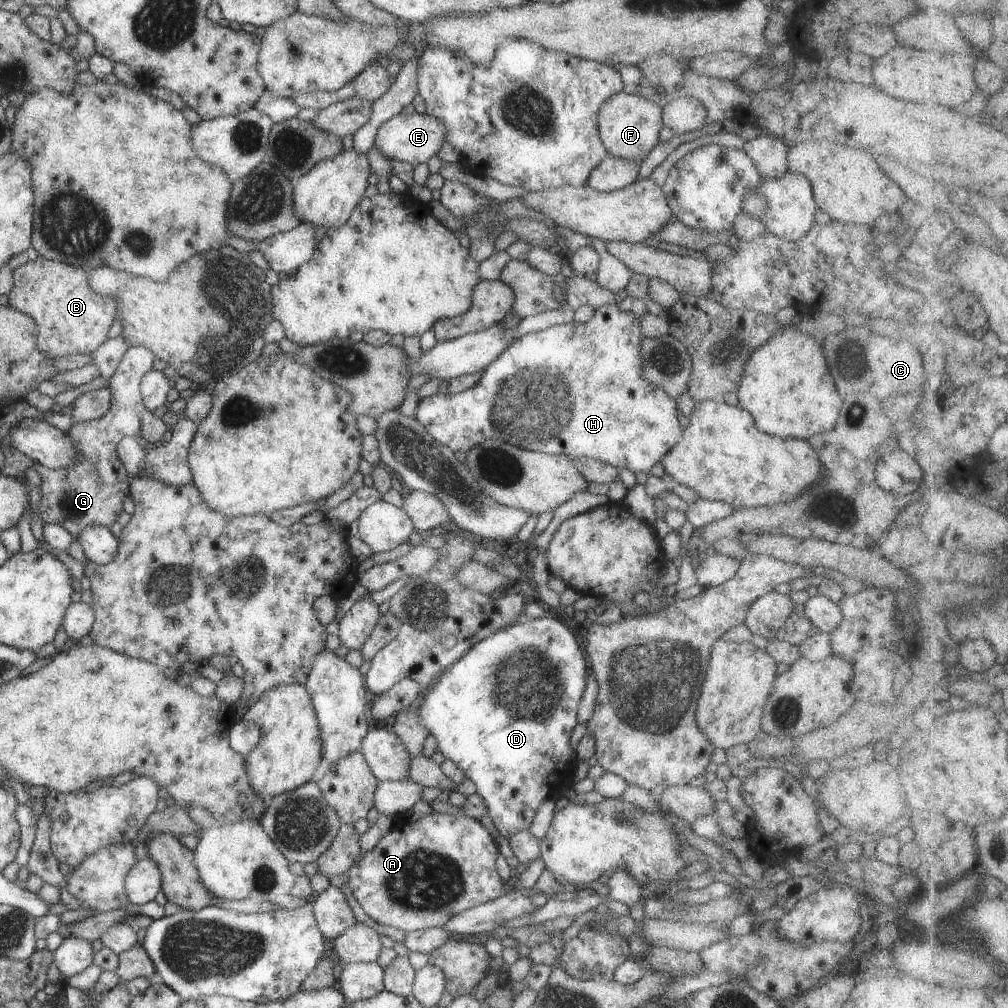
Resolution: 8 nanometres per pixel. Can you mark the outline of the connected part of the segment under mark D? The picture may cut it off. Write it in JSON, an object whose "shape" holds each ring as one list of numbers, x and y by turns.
{"shape":[[551,616,527,620,523,623,516,623,512,626,497,630,490,636,477,642,468,652,465,652,454,664,448,665,442,674,435,680,435,683,424,690,418,704,418,722,428,730,428,734,434,736,438,742,438,750,445,758,452,760,460,770,477,786,482,798,486,800,488,815,492,818,494,826,502,836,514,836,515,832,529,830,538,808,556,787,563,789,569,778,574,774,574,761,577,755,570,746,570,734,577,724,577,710,582,694,586,688,586,660,578,645,576,636,568,630,560,620]]}

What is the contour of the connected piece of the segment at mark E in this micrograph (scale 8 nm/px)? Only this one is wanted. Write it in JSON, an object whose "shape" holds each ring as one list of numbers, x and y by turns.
{"shape":[[399,113,390,117,390,120,384,121,384,124,380,126,375,144,387,159,400,160,415,167,420,163,428,162,432,156,436,155,444,143,444,136,446,136,446,128,442,120,436,120,434,116,426,113]]}

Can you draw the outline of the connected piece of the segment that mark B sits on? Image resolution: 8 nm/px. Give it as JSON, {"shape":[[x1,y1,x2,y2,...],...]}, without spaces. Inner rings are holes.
{"shape":[[42,256,29,260,27,263,13,270,13,285,9,296,9,306,33,317,38,322,38,350,47,354,52,359,60,356,76,354,90,354,98,350,108,337,110,326,117,317,117,304,114,298,102,296,88,286,88,274,77,266,46,260]]}

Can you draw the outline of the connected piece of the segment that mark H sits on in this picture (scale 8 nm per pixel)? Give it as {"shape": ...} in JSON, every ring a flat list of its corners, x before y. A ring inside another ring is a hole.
{"shape":[[604,305,600,308,595,309,595,313,588,320,587,322,576,322,572,321,570,323,561,324,553,326,552,328,547,328,546,330,540,331,540,332,532,332,528,333,524,336,521,336,520,338,515,339,515,341,506,349,494,362,491,362,487,368,482,371,482,378,474,384,472,388,468,388,466,390,463,390,462,392,459,392,458,394,433,394,428,397,424,397,423,399,419,399,418,404,415,408,415,419,424,426,426,429,426,432,430,434,430,436,433,436,440,444,444,444,444,446,447,446,452,450,452,452,460,451,462,453,468,454,476,444,480,444,480,442,484,442,484,440,488,440,489,438,495,438,495,439,502,439,503,441,506,441,508,444,513,444,514,446,523,448,523,449,530,449,531,451,540,451,541,453,546,453,549,455,564,455,567,457,570,457,571,459,577,459,577,458,583,458,583,459,592,459,592,460,600,460,600,462,603,462,604,464,611,464,612,466,615,466,616,468,627,468,630,470,630,472,634,472,634,474,638,472,644,472,646,475,650,475,650,470,652,469,652,466,656,464,656,462,659,462,662,460,663,456,666,456,667,452,670,452,670,449,681,439,683,427,680,425,680,422,678,421,678,415,681,413,678,409,678,405,676,404,676,401,669,395,662,390,662,388,658,388,658,386,654,386,654,384,650,384,642,378,642,342,644,342,644,334,642,334,642,324,640,324,640,318,636,315,634,315,632,312,624,312,622,309,619,308,619,306,616,305]]}

